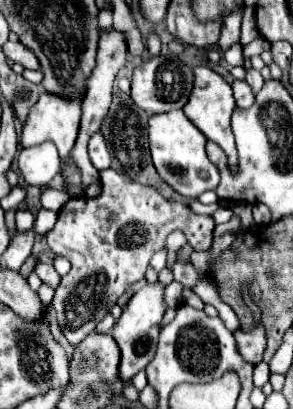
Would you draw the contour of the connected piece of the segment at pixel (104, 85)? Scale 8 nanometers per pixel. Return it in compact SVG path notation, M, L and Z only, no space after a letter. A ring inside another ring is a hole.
M110 27L108 31L104 31L104 33L100 35L98 65L96 65L96 69L92 71L92 77L88 79L88 89L86 89L86 95L84 95L84 101L82 101L80 133L78 133L76 145L74 145L74 149L72 149L72 159L80 165L84 187L88 187L90 183L96 183L96 181L98 181L98 169L92 165L92 161L90 161L90 157L88 157L88 151L86 151L86 145L88 145L88 139L92 137L92 133L96 133L96 131L100 129L100 123L102 123L104 115L108 113L108 107L110 107L110 101L112 101L112 85L114 85L116 73L124 67L126 57L128 57L126 35L124 35L122 31L118 31L118 29L114 29L114 27Z

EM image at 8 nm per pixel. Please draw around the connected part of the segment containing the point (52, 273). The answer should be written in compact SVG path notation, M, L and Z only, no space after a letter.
M40 263L40 265L36 265L36 269L34 269L34 271L36 271L36 273L38 273L38 277L42 279L42 283L50 285L52 289L56 289L56 287L60 285L60 275L56 273L56 269L54 269L52 265Z

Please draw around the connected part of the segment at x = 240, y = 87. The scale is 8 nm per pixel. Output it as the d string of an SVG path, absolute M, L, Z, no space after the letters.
M236 79L232 83L232 89L234 89L234 99L236 99L238 107L250 107L252 105L254 91L252 91L252 87L244 79Z

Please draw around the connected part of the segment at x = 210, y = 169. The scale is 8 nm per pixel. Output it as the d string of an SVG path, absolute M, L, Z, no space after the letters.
M168 111L160 115L152 115L148 119L148 141L150 141L150 153L154 167L158 175L180 195L196 199L200 193L206 189L216 189L218 187L218 169L216 165L208 159L204 147L206 147L206 137L202 131L184 115L184 111Z

